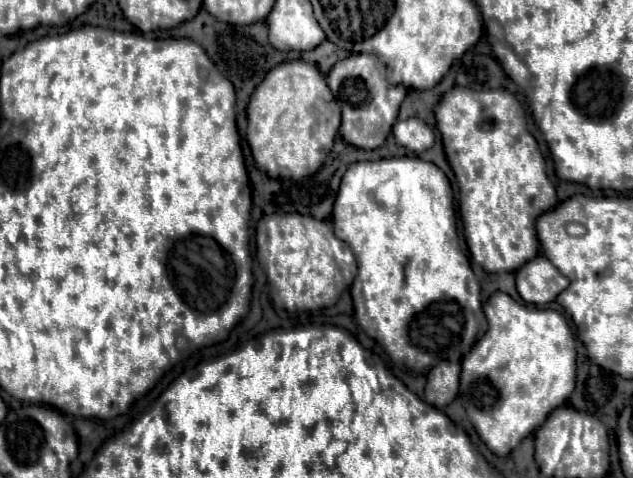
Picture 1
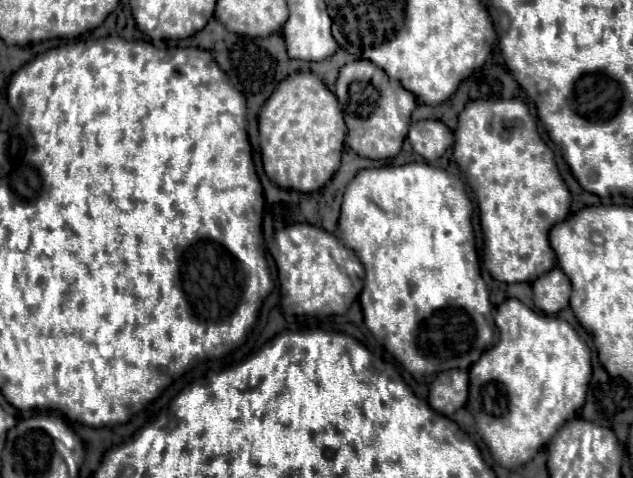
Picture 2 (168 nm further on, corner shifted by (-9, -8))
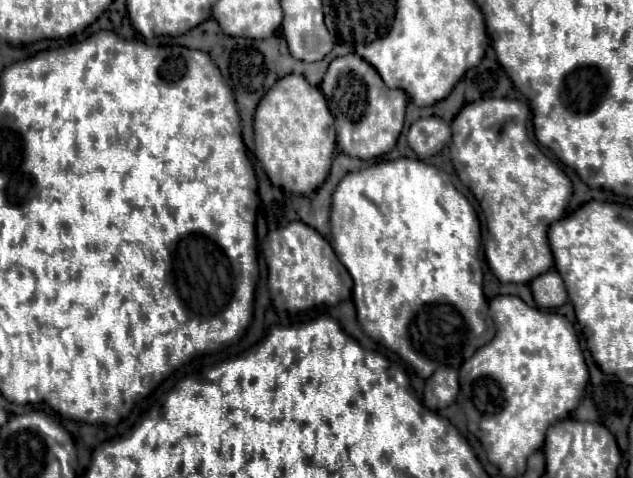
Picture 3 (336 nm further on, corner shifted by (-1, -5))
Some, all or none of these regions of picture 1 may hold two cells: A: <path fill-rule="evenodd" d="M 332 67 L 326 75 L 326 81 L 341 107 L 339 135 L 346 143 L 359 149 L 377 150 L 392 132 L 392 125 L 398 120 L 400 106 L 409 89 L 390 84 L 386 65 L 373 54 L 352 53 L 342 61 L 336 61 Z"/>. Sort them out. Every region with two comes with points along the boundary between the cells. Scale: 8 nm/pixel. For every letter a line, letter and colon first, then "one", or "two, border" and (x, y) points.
A: one

